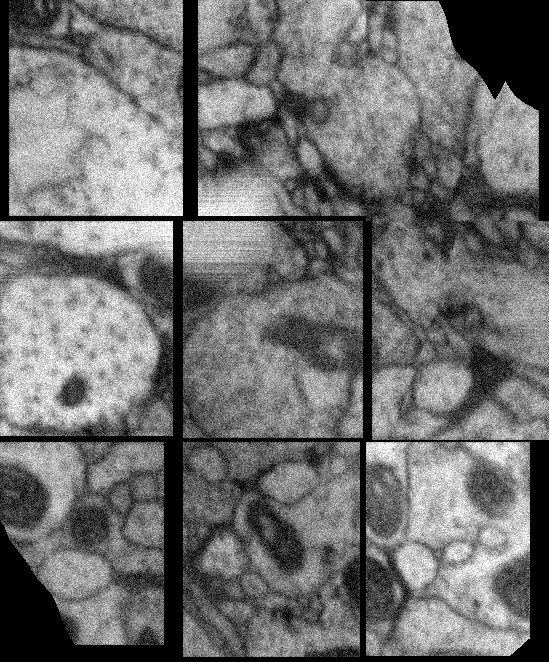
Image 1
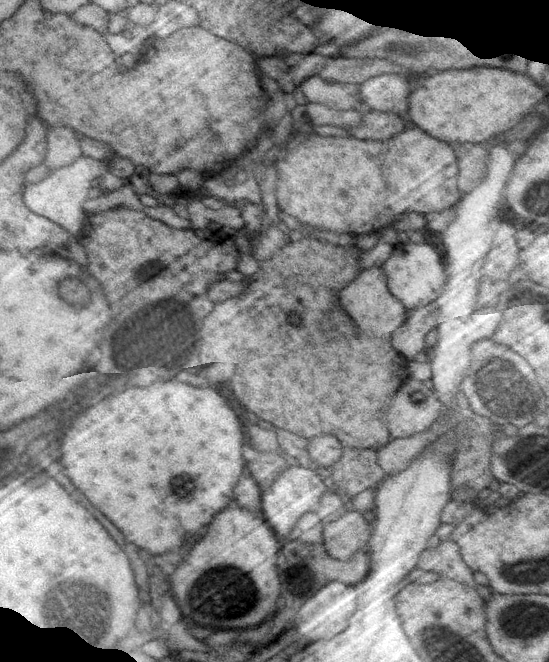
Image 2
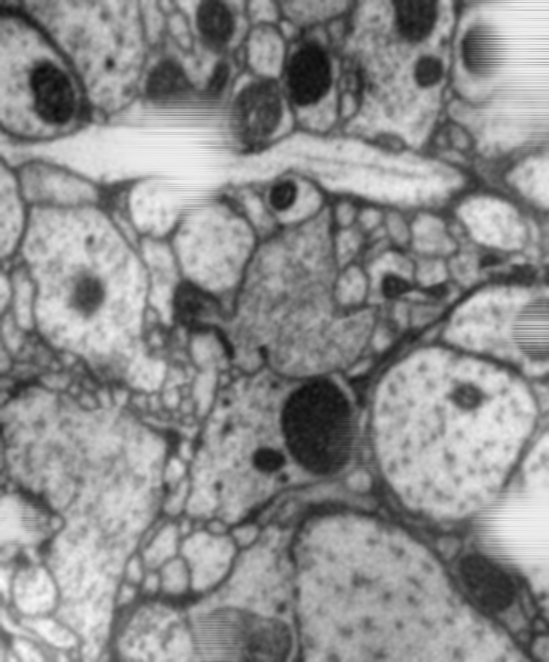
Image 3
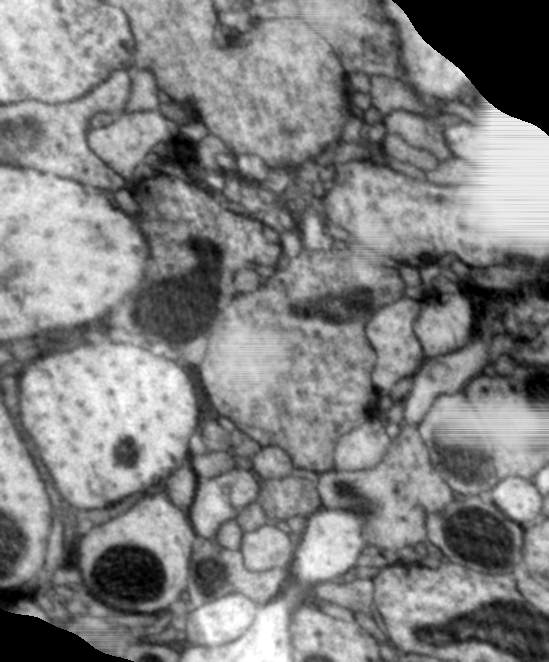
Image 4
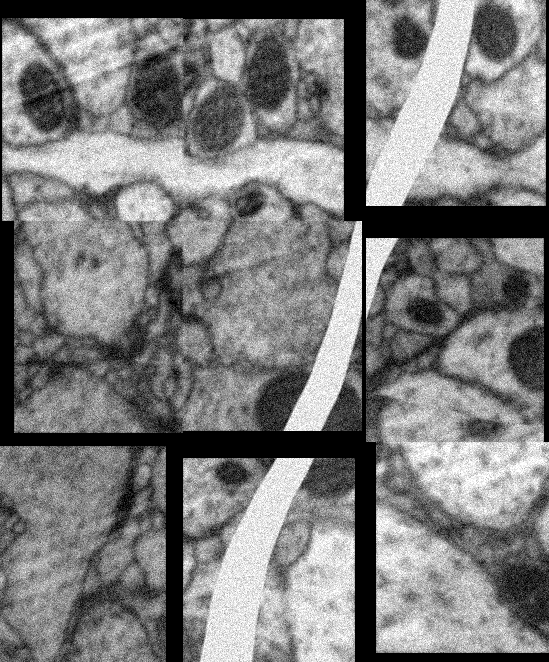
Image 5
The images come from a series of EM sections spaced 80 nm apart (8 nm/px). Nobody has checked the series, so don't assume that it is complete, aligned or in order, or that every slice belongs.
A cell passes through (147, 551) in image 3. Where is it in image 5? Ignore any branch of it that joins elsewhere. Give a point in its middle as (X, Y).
(116, 557)

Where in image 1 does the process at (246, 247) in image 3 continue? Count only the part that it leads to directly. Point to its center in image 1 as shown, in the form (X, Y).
(381, 392)

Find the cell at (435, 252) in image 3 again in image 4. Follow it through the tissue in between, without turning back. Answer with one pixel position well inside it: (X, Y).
(269, 547)

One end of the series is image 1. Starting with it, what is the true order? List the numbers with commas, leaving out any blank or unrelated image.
1, 4, 2, 5, 3

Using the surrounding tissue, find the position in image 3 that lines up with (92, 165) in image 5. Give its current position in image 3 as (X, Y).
(103, 157)

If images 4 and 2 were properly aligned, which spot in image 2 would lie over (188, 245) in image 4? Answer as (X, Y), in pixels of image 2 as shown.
(150, 276)

